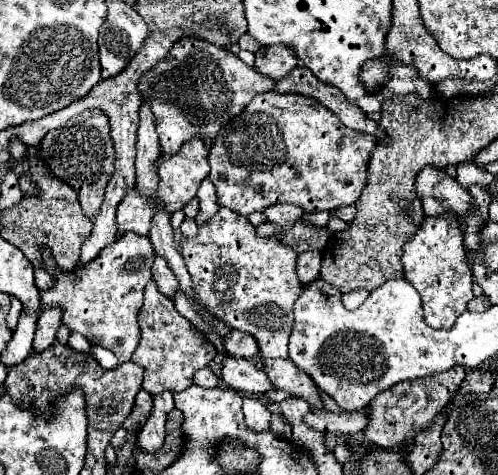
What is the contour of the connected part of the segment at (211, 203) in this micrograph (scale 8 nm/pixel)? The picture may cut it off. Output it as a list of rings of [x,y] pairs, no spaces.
[[[205,178],[201,182],[201,188],[199,188],[199,216],[197,216],[197,226],[205,226],[219,210],[219,204],[217,204],[217,196],[215,196],[215,186],[209,178]]]

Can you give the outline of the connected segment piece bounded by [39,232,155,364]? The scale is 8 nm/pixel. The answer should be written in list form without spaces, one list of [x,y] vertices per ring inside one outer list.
[[[125,232],[111,246],[105,246],[99,252],[97,260],[91,260],[85,266],[75,266],[69,272],[57,266],[47,246],[41,246],[41,258],[43,270],[49,272],[55,278],[55,282],[51,288],[39,290],[41,294],[39,314],[43,314],[47,308],[59,306],[63,312],[61,322],[71,332],[83,334],[89,340],[89,344],[111,350],[121,364],[129,362],[139,340],[137,312],[143,304],[143,290],[153,276],[151,266],[155,260],[155,252],[149,244],[149,238]]]

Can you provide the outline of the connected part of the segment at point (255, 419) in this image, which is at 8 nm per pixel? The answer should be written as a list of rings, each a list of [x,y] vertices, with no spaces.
[[[245,398],[243,414],[245,414],[245,424],[249,430],[265,432],[271,428],[271,412],[259,398]]]

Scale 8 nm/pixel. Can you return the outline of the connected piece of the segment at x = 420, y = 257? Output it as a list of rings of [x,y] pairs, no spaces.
[[[451,210],[439,216],[425,216],[417,232],[405,242],[401,260],[405,266],[405,278],[421,294],[425,322],[431,328],[449,330],[455,324],[457,316],[467,308],[467,302],[473,298],[473,276],[465,254],[461,220],[453,216]]]

